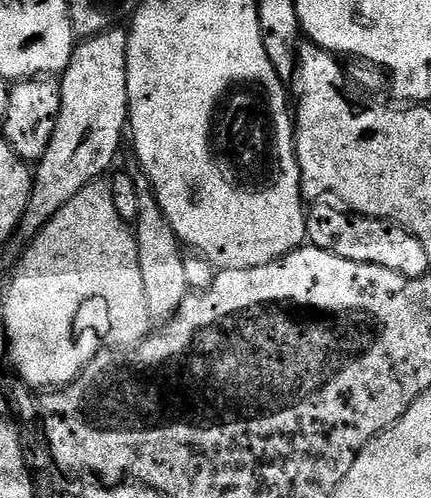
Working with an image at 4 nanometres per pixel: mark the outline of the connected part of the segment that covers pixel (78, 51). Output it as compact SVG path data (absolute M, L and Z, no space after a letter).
M112 29L102 31L100 35L84 38L76 46L71 55L69 65L58 80L61 89L61 109L57 117L57 125L53 131L53 141L45 151L45 157L39 159L33 171L33 186L31 200L23 218L22 230L24 232L38 233L42 231L52 217L81 189L100 178L102 171L112 170L111 162L119 151L119 146L125 143L125 132L129 127L127 114L127 31Z

